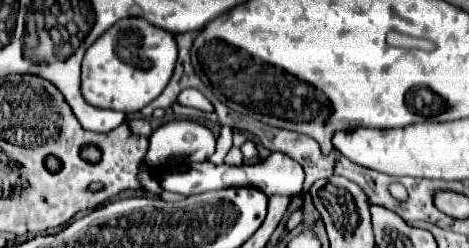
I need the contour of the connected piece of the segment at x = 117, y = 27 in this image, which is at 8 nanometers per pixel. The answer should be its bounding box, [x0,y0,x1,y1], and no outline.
[82,17,178,113]

